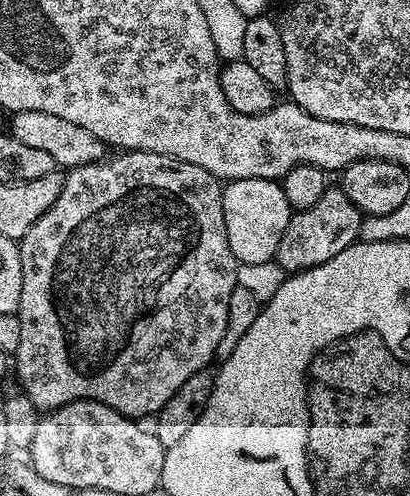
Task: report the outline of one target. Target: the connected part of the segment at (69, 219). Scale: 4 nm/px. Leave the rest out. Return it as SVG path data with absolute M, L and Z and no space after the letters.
M136 149L118 151L113 155L69 170L62 178L62 190L56 203L52 203L52 207L48 207L48 211L44 211L36 223L32 223L20 242L22 290L17 311L20 319L20 347L16 354L17 384L39 411L59 409L73 401L89 399L104 403L131 419L149 413L158 414L164 403L168 403L168 399L180 391L187 379L209 366L206 364L213 359L214 352L219 352L222 337L226 334L228 299L232 299L232 291L238 288L240 262L228 247L222 214L223 186L218 178L204 171L204 167L196 167L196 163L184 163L159 153L145 153Z

